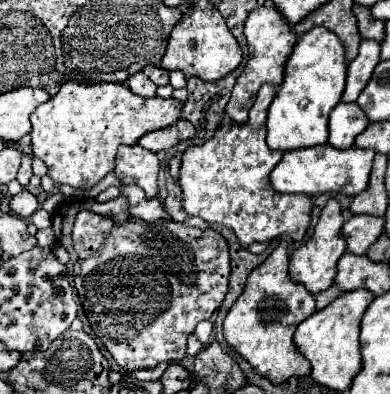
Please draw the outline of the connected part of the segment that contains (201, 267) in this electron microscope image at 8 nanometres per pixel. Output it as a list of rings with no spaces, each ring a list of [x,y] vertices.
[[[82,210],[76,214],[72,240],[78,254],[74,284],[86,318],[94,334],[124,370],[132,372],[138,368],[154,368],[162,362],[180,362],[186,356],[186,338],[194,332],[198,322],[212,318],[228,292],[228,244],[212,228],[188,228],[172,220],[156,220],[152,224],[126,220],[126,224],[118,226],[106,216]]]

